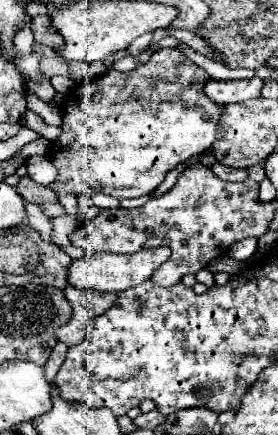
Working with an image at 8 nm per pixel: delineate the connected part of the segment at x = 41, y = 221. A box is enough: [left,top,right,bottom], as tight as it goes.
[26,204,52,242]

